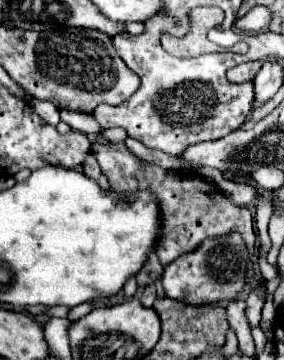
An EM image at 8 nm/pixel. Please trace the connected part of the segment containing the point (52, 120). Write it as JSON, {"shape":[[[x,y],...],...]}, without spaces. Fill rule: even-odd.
{"shape":[[[32,99],[32,109],[52,127],[56,127],[60,123],[60,117],[58,117],[58,109],[52,105],[52,103],[46,103],[46,101],[38,101],[38,99]]]}

